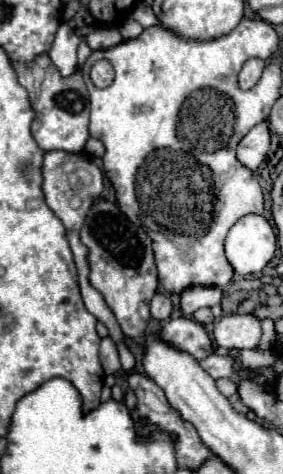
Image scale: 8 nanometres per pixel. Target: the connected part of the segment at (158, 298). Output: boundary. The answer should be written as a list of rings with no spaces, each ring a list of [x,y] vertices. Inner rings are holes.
[[[156,292],[154,298],[152,298],[152,302],[150,302],[150,314],[152,314],[152,318],[160,322],[160,320],[170,318],[170,312],[172,312],[170,298],[166,294],[162,294],[162,292]]]

